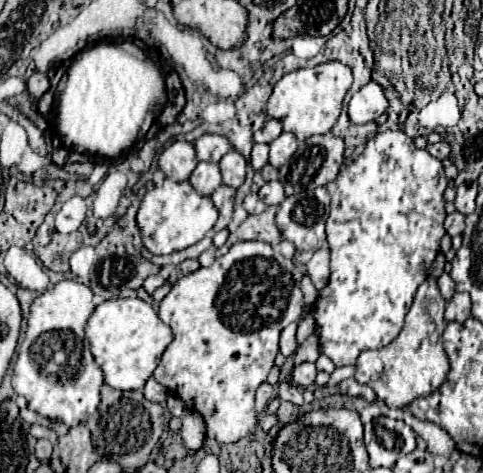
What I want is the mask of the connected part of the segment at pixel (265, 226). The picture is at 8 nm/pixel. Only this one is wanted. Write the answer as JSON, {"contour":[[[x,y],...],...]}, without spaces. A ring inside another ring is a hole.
{"contour":[[[268,206],[262,214],[252,214],[248,216],[234,232],[230,232],[226,244],[222,248],[216,250],[216,254],[226,254],[230,250],[232,244],[240,242],[240,240],[262,240],[268,244],[278,244],[280,242],[280,232],[274,224],[274,216],[276,216],[276,206]]]}

